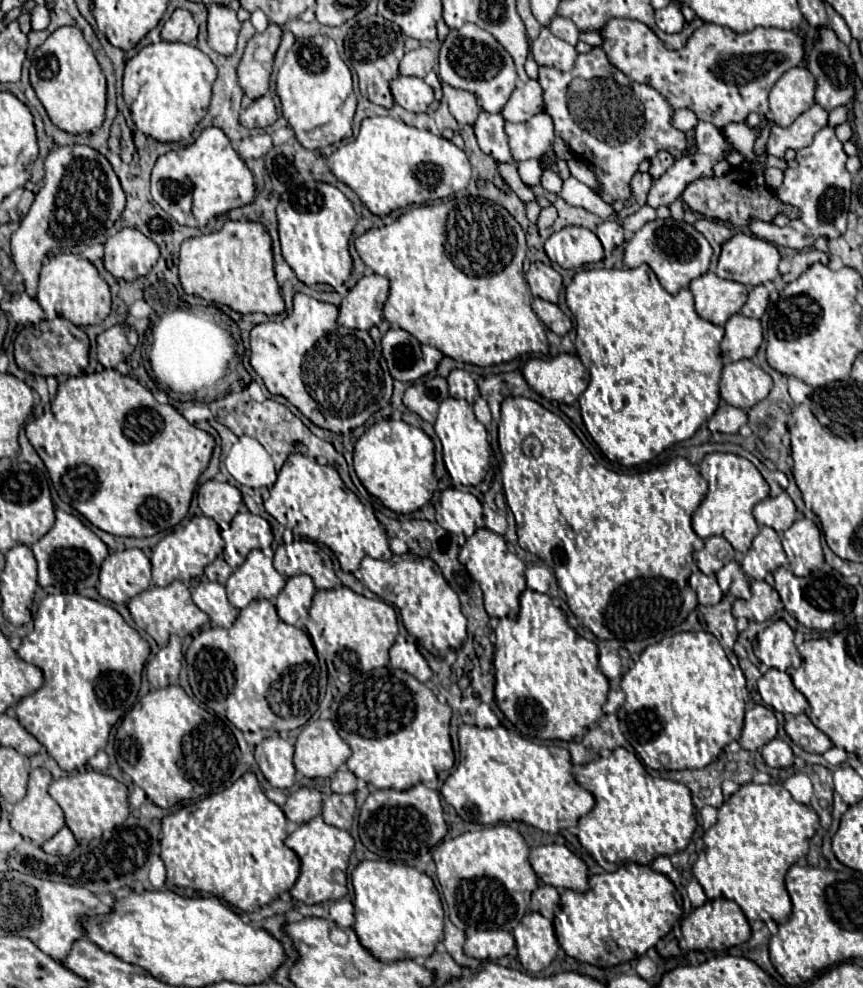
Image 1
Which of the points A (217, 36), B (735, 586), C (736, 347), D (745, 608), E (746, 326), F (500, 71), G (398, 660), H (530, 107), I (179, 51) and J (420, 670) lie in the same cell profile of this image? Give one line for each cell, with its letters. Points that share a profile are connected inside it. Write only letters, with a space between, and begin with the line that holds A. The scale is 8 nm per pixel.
A
B
C E
D
F
G J
H
I

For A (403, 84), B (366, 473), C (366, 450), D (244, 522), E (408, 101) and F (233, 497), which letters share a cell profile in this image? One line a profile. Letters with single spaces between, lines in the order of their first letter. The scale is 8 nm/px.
A E
B C
D
F

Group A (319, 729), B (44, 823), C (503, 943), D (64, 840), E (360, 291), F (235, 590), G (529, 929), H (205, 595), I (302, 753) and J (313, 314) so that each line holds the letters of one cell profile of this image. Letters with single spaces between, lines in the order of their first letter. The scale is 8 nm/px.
A I
B
C
D
E
F
G
H
J

